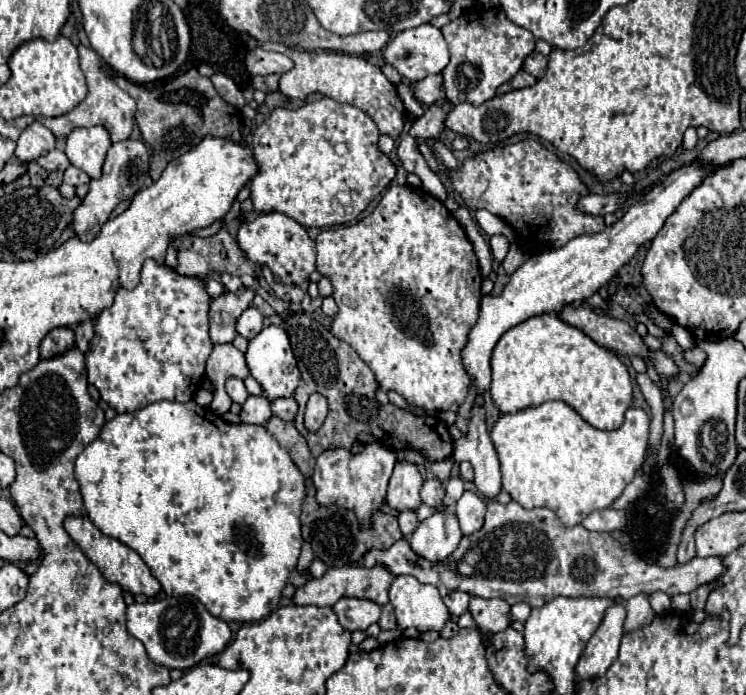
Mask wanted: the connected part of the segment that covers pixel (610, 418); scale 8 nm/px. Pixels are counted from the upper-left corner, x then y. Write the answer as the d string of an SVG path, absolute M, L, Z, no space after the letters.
M540 314L502 334L492 350L492 386L490 396L502 414L514 414L546 400L562 400L572 406L590 426L598 430L616 430L622 426L624 410L632 406L632 380L628 368L618 356L596 344L582 330L566 324L558 314Z

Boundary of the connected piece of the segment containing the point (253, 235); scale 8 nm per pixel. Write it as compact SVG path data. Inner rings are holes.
M282 212L260 214L252 222L244 222L236 234L240 250L258 266L268 266L274 276L284 284L302 286L308 282L308 276L316 270L316 244L308 236L308 230L296 220Z

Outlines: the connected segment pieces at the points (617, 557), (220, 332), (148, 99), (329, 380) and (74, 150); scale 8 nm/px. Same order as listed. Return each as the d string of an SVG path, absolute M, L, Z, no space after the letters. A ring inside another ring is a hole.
M492 500L488 504L484 526L476 534L464 536L460 540L458 548L442 562L430 562L426 558L418 556L410 548L408 540L398 540L396 544L392 544L384 552L376 550L376 554L368 554L368 558L362 558L360 564L368 566L368 568L374 566L374 564L384 564L394 576L410 574L424 584L434 584L440 590L442 596L446 596L448 592L454 592L454 590L462 590L462 592L468 592L468 594L480 596L480 598L504 596L504 598L510 598L510 600L526 602L532 608L540 608L544 602L548 602L556 596L598 596L598 598L628 600L628 598L632 598L640 592L652 594L656 590L662 590L668 596L690 594L698 586L716 580L724 572L724 566L722 566L720 558L712 558L712 556L710 558L698 558L696 556L688 564L674 566L674 568L662 568L658 564L648 564L640 556L636 556L632 550L622 548L620 542L616 546L616 540L608 532L590 532L580 524L572 526L572 528L566 528L552 510L548 510L548 508L526 510L514 500L506 506Z
M240 288L236 294L224 292L210 302L210 340L214 344L232 342L236 338L236 320L250 306L254 298L254 290Z
M188 70L180 74L178 78L158 84L154 88L144 88L140 84L134 84L126 80L124 76L114 78L116 84L128 92L136 104L136 124L144 136L144 140L152 148L152 168L150 176L158 180L162 170L166 168L168 162L176 160L180 154L186 154L192 150L196 144L200 144L206 136L214 138L228 138L232 142L240 142L240 122L242 114L228 102L224 102L218 92L214 90L210 78L200 76L196 70Z
M290 314L284 320L284 328L292 338L292 350L296 350L298 368L302 374L302 380L294 392L300 404L294 422L300 434L306 438L314 456L320 456L322 452L334 448L350 448L356 442L356 432L368 432L376 436L376 440L382 442L382 446L392 452L400 452L404 448L418 450L426 458L430 458L430 462L446 460L452 454L452 438L446 426L440 426L440 434L436 434L426 424L424 416L416 416L392 404L382 406L382 414L380 414L380 404L376 402L378 382L372 370L360 360L360 356L346 342L338 340L328 328L324 328L322 324L318 326L318 322L308 318L306 314ZM314 392L320 392L328 398L330 412L318 432L308 432L304 428L304 408L310 394Z
M102 126L76 128L66 140L66 156L68 160L84 170L90 178L102 176L102 164L110 146L110 136Z

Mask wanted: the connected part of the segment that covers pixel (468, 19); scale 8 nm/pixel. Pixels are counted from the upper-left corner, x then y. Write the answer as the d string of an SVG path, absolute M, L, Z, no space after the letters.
M500 8L488 12L468 12L442 26L442 34L450 50L450 62L442 70L444 90L452 104L468 102L480 106L490 100L500 84L514 78L514 74L522 68L524 58L534 52L536 44L536 38L532 38L528 30L512 24Z

